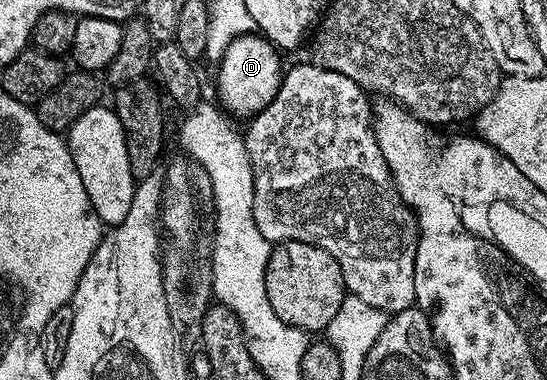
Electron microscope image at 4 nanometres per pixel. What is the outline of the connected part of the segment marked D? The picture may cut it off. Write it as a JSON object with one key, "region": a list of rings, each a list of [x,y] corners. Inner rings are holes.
{"region":[[[259,34],[240,36],[230,42],[216,68],[216,92],[225,113],[251,118],[274,99],[282,79],[278,55],[277,49]]]}

